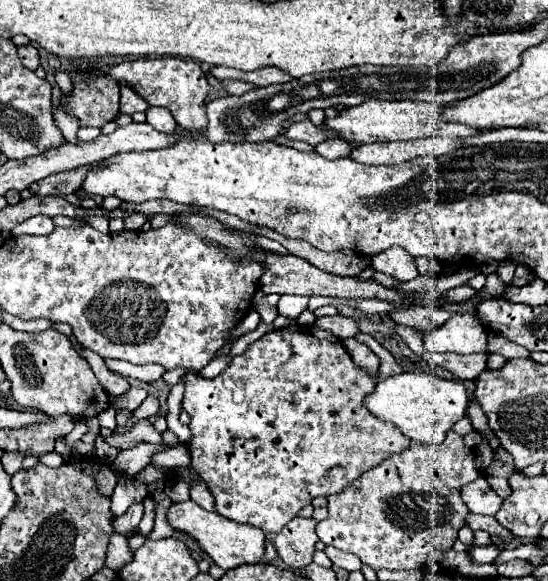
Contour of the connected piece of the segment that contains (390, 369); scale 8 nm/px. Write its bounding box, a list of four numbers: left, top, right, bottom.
[356,332,402,378]

